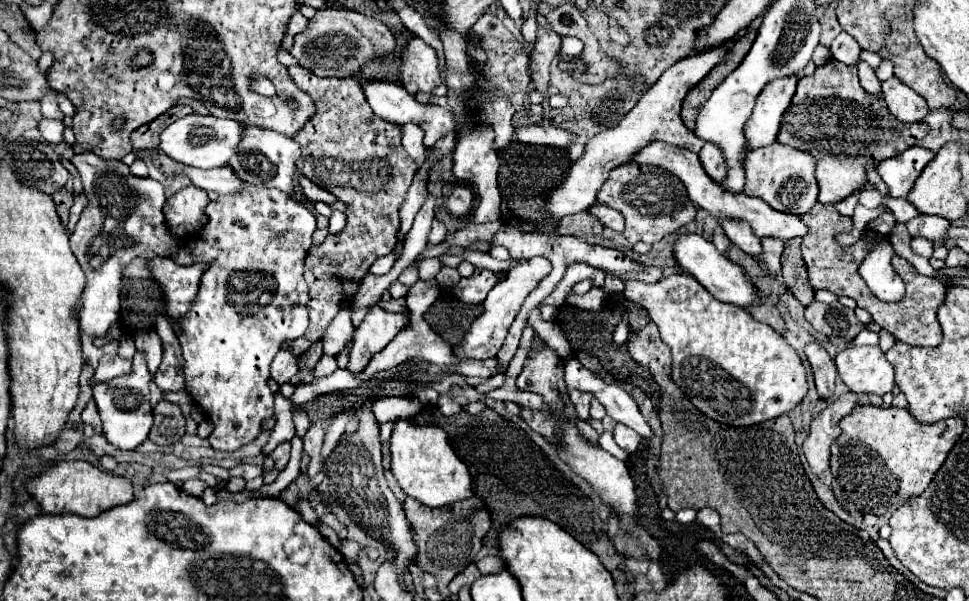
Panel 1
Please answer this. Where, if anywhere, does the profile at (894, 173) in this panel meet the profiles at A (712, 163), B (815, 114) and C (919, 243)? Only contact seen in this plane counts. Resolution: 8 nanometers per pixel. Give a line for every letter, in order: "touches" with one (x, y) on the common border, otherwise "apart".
A: apart
B: touches (896, 154)
C: apart

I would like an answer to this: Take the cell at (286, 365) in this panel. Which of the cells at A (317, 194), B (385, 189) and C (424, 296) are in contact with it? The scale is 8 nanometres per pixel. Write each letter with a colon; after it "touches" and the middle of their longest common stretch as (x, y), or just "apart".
A: apart
B: touches (292, 349)
C: apart

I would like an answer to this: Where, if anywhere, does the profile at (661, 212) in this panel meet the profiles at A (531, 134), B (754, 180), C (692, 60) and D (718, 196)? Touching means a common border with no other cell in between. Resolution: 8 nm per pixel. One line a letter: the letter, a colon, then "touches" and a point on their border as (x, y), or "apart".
A: apart
B: apart
C: touches (607, 177)
D: touches (671, 174)

